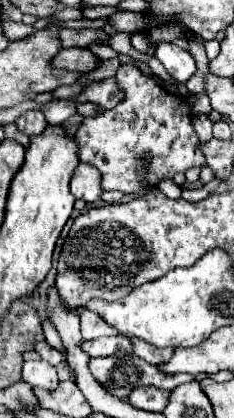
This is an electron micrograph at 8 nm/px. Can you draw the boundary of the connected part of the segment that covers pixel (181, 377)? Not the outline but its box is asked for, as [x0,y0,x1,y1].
[91,354,191,400]

